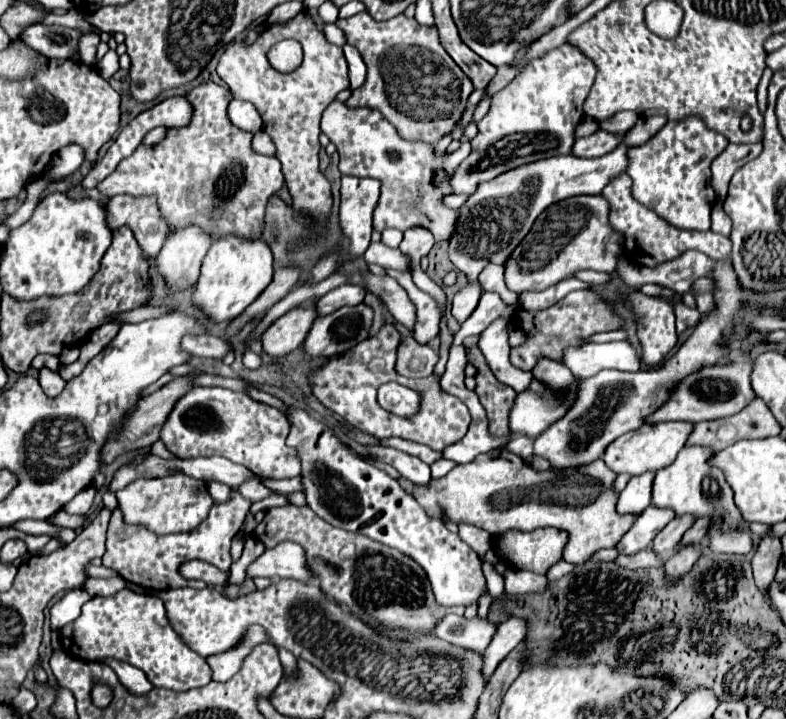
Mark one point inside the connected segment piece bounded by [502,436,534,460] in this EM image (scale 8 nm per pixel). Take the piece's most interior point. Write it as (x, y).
(522, 446)

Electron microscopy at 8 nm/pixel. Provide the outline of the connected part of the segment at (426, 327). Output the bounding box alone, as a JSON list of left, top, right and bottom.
[388,272,440,344]

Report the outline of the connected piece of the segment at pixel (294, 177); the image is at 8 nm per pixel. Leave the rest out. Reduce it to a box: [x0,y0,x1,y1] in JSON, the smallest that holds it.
[216,12,348,218]

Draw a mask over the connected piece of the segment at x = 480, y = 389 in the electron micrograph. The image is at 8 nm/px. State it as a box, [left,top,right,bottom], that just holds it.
[470,346,514,438]

